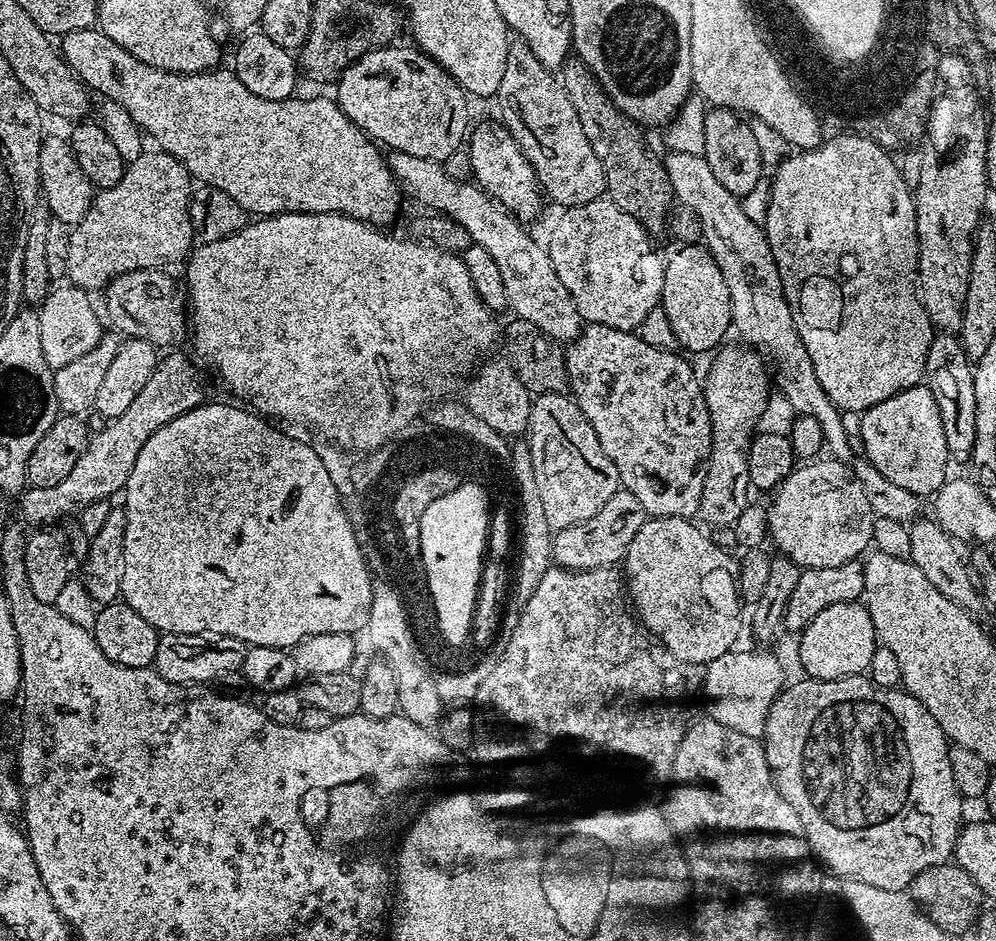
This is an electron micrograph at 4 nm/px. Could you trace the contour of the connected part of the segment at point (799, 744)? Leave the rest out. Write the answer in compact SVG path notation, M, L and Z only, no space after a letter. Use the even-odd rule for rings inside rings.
M863 675L847 676L837 680L800 678L797 684L791 684L789 683L781 691L770 706L762 743L766 762L770 766L772 777L782 798L786 798L786 802L794 806L798 818L802 818L802 830L806 834L808 849L811 850L813 857L825 869L828 867L833 877L857 880L866 886L878 886L878 890L891 892L907 890L910 882L914 882L914 878L918 878L922 870L930 870L930 866L949 863L953 859L956 840L960 836L962 821L965 819L963 816L966 804L957 793L954 786L954 773L950 771L950 754L948 753L950 741L944 735L942 726L934 722L934 714L930 714L930 710L926 710L926 706L922 706L922 702L918 702L918 698L914 698L909 692L900 688L879 688Z

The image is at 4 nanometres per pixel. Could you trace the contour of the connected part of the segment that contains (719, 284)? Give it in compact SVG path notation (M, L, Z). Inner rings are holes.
M703 243L685 244L667 257L658 307L666 310L670 330L685 353L708 352L725 343L724 335L733 327L729 287L708 247Z

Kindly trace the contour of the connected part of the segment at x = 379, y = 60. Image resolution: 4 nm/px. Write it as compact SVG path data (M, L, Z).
M396 47L376 48L372 52L367 52L353 62L345 72L341 72L334 84L334 99L346 114L346 118L350 118L350 122L358 125L367 136L379 142L385 149L414 154L414 158L430 158L441 162L448 160L450 154L461 151L469 135L469 97L460 87L460 83L437 60L421 52L419 47Z

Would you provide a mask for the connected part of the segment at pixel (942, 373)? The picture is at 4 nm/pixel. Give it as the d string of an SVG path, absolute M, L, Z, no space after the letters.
M936 332L926 354L923 383L934 394L938 402L938 414L942 414L942 428L946 430L948 455L953 461L971 461L976 446L978 422L974 402L974 364L964 352L959 335L951 332Z

